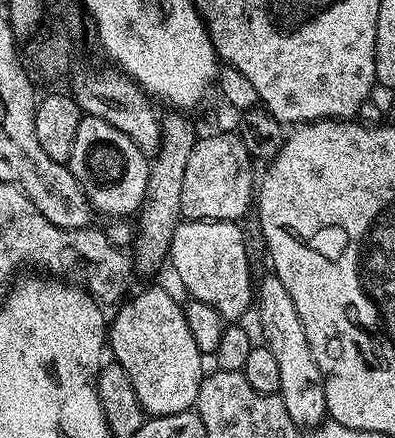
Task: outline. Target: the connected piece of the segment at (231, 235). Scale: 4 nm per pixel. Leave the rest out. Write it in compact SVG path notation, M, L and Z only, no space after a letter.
M223 219L183 221L175 229L168 253L171 265L179 273L181 284L186 292L196 302L211 305L211 309L218 311L226 321L240 320L237 318L248 307L250 310L255 299L255 279L249 276L249 251L245 248L245 235L237 227L240 226L236 222Z

